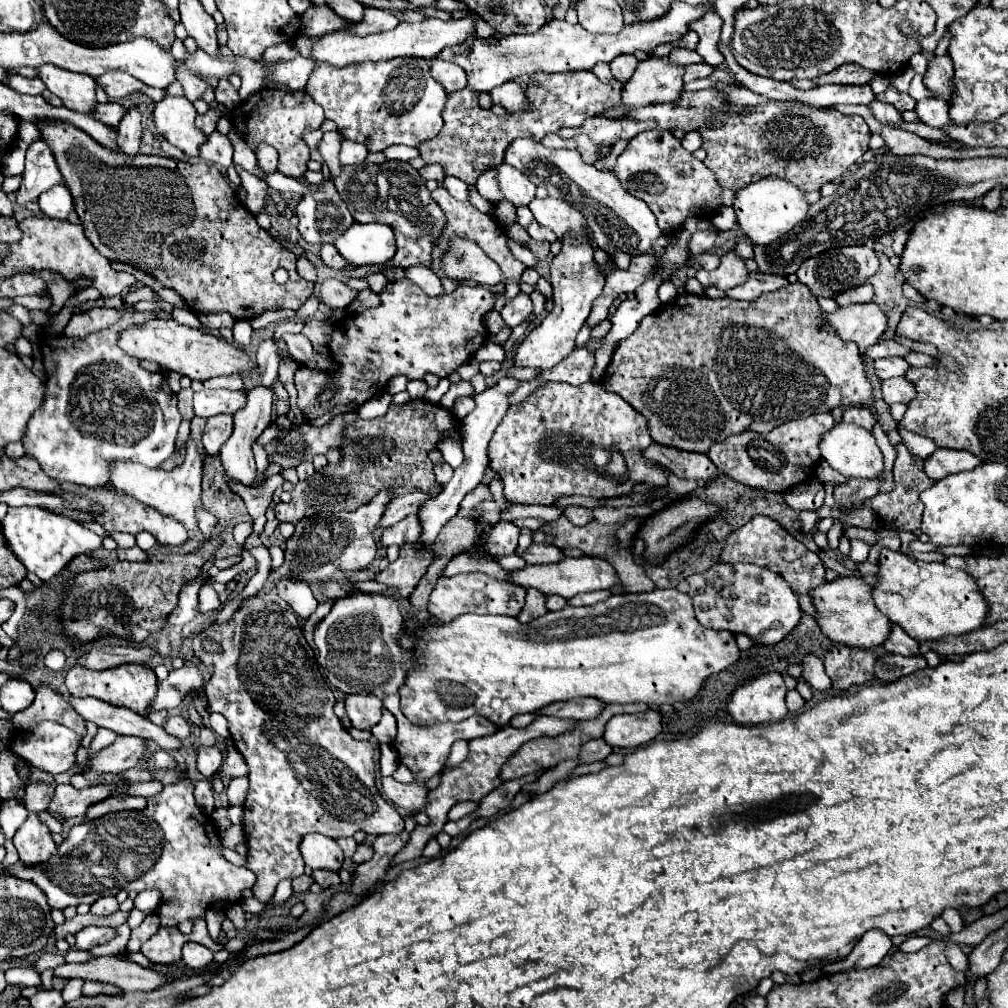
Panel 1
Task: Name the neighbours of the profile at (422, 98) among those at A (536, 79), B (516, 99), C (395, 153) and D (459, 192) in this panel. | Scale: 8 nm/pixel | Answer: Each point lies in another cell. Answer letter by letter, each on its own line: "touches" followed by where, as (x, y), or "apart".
A: touches (442, 124)
B: apart
C: touches (399, 144)
D: apart

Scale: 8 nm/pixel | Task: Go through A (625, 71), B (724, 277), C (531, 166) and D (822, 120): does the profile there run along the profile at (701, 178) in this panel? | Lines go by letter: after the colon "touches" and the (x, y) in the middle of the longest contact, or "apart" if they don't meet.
A: apart
B: apart
C: touches (640, 199)
D: touches (712, 173)

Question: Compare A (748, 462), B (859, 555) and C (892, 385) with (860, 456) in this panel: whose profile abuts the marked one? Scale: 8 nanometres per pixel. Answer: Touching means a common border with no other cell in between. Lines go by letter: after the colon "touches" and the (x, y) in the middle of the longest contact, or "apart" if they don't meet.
A: touches (822, 440)
B: apart
C: apart

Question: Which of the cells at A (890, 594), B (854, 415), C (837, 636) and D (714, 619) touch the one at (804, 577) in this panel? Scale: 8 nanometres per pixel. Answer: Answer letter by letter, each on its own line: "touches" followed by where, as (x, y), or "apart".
A: apart
B: apart
C: touches (810, 598)
D: touches (772, 571)

